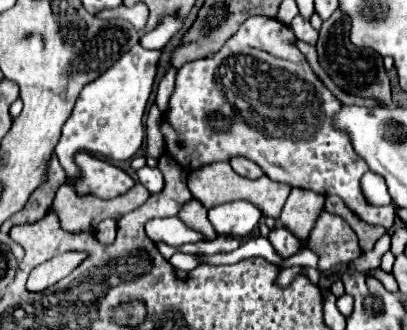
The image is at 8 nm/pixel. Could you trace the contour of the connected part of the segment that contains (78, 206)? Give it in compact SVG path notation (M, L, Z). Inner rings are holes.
M66 181L56 193L52 209L56 209L62 229L76 233L78 229L96 229L102 219L114 217L116 213L120 215L138 209L148 197L150 191L144 185L136 185L118 199L101 200L96 195L80 195L74 181Z

